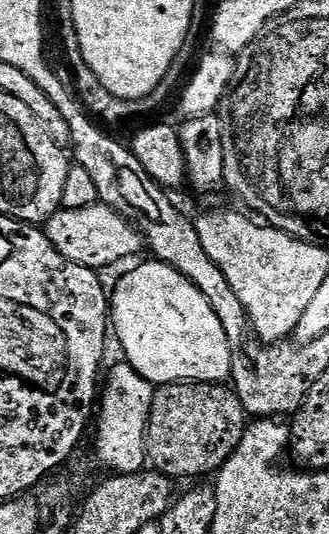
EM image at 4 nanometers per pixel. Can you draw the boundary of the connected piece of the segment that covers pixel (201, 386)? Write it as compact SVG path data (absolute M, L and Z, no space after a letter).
M165 383L155 388L144 438L147 462L173 481L219 472L238 449L246 416L231 386L218 383Z

